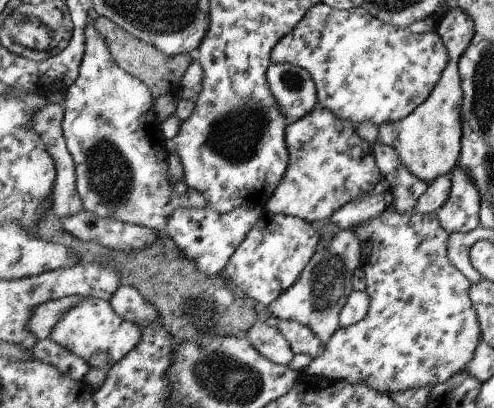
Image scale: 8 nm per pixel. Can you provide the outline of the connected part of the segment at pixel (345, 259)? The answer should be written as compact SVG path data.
M351 230L337 231L329 243L320 239L315 255L311 256L297 283L270 303L268 310L272 313L273 319L296 321L312 328L324 347L332 335L341 328L340 313L353 291L351 277L355 269L361 265L360 240Z

